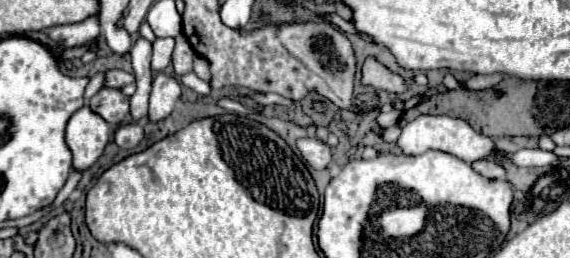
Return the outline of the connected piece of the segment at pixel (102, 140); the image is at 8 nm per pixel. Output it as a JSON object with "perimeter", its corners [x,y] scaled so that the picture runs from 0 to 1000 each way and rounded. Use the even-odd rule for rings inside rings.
{"perimeter":[[[154,411],[137,426],[116,488],[116,550],[130,605],[130,659],[154,659],[182,589],[193,543],[193,481],[179,473]]]}

